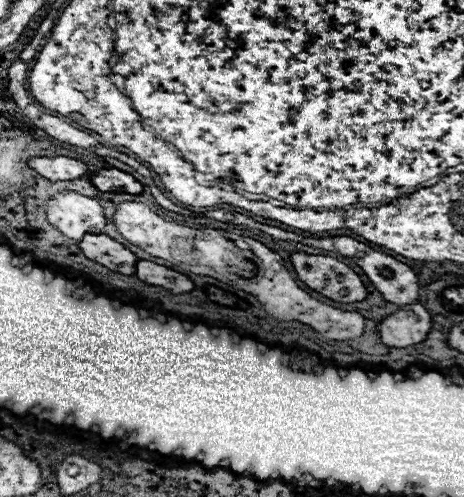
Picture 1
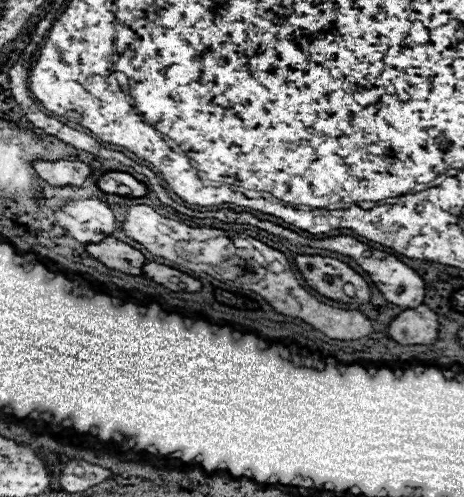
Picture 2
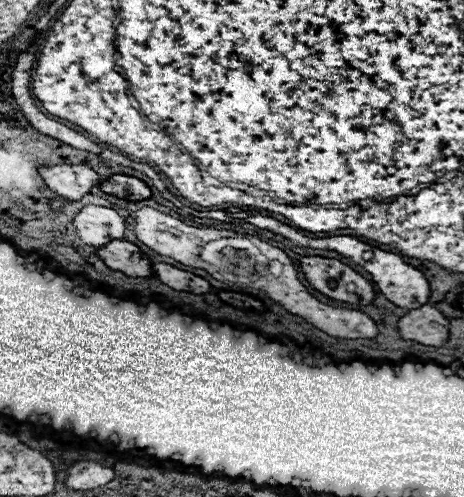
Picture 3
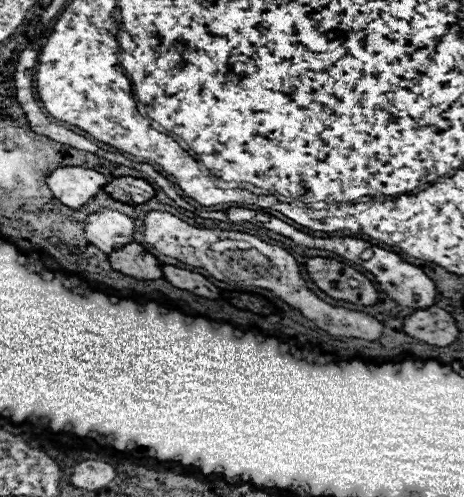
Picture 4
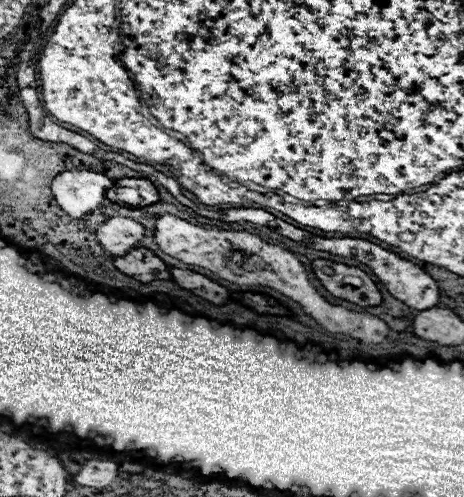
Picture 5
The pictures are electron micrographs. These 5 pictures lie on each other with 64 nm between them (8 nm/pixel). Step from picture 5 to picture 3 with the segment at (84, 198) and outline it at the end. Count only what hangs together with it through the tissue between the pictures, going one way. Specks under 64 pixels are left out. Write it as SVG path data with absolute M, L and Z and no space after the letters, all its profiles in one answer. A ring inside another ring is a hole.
M56 164L40 168L46 186L66 200L80 200L92 186L100 184L100 176L84 164Z

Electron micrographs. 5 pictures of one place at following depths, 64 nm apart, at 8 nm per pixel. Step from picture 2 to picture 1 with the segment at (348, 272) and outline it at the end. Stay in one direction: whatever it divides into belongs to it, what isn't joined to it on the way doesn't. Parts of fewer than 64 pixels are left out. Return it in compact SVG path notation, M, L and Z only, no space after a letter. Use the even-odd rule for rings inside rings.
M292 254L292 266L298 278L312 290L322 296L352 304L362 302L368 296L368 290L360 276L346 266L344 262L330 256L312 256L312 254Z

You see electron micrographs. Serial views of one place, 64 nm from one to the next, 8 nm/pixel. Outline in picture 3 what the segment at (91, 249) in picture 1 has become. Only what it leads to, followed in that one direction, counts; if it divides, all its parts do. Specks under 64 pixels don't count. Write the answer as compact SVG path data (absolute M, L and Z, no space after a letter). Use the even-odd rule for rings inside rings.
M112 240L104 248L98 248L98 256L106 262L106 266L120 270L128 276L134 276L134 278L154 276L150 258L144 252L140 252L136 244L130 244L124 240Z

